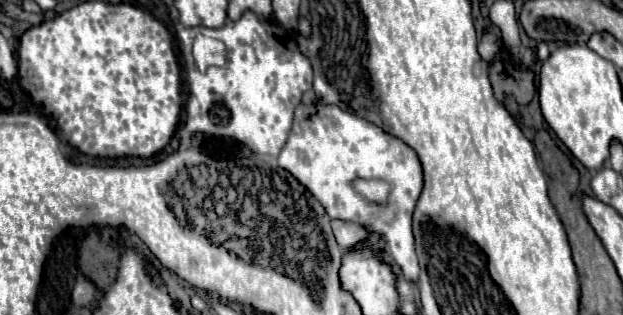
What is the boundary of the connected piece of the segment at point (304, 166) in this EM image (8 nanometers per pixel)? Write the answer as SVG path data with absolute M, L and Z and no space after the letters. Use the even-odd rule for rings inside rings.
M301 104L295 110L293 128L279 154L279 164L291 172L309 192L321 202L331 218L353 220L367 230L379 232L387 240L387 250L401 268L401 274L409 282L419 280L419 262L415 254L415 238L411 230L411 218L417 198L423 188L421 164L413 156L411 148L405 148L395 136L385 136L381 128L361 120L359 116L349 116L349 112L337 106L325 104ZM355 178L379 178L391 186L391 194L385 206L365 204L357 192L353 192Z

